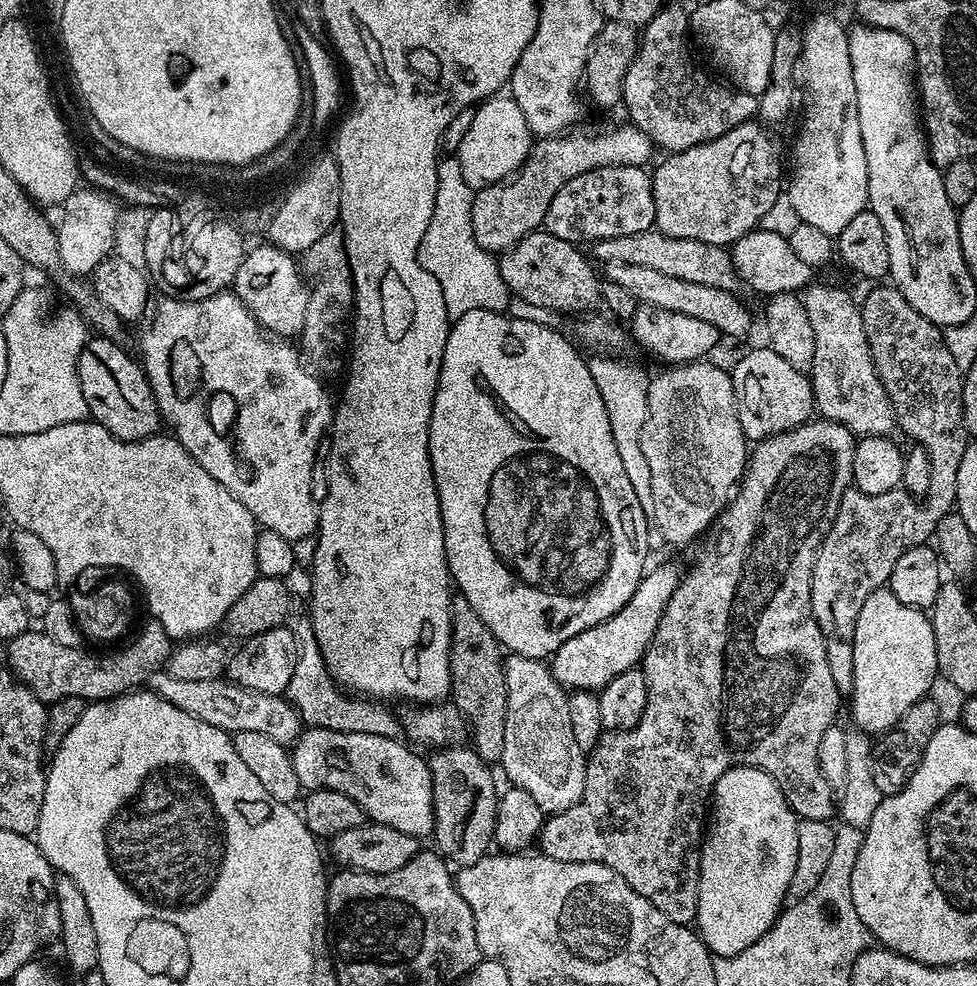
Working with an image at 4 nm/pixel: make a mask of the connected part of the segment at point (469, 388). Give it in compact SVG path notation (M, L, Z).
M480 309L451 321L442 354L442 370L434 394L428 445L442 510L449 577L454 581L459 595L464 596L470 606L474 606L478 618L490 626L494 638L511 655L544 660L552 657L562 642L570 642L574 634L582 634L582 630L590 630L590 626L606 622L606 618L618 614L618 610L630 602L649 567L650 520L644 515L642 502L638 502L638 494L634 494L634 486L630 486L630 477L622 467L618 446L614 446L614 434L610 434L610 418L606 418L606 406L602 406L602 394L598 394L598 386L594 386L588 360L580 357L581 349L562 333L536 320L523 320L520 316L510 315Z

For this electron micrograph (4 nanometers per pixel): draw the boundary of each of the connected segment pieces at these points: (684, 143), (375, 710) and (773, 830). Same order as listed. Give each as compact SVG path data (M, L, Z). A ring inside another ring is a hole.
M665 3L650 22L643 25L639 33L640 49L634 54L634 62L630 62L630 70L626 70L626 78L622 82L622 108L628 111L627 119L635 128L642 130L652 139L657 149L665 148L665 153L690 150L690 146L705 144L718 139L726 130L734 130L734 126L749 123L759 113L760 102L748 92L723 88L720 84L708 80L704 72L692 61L688 53L688 44L684 39L690 36L690 16L680 4Z
M304 618L297 625L294 624L292 629L296 640L296 664L285 697L299 713L301 721L309 727L338 730L344 733L378 734L397 739L402 732L397 717L395 719L388 711L382 709L385 707L376 705L369 699L344 693L332 679L322 658L321 648L314 637L311 619Z
M737 764L736 767L726 770L722 778L712 787L712 799L710 801L710 819L706 824L706 835L700 846L700 877L698 878L698 906L696 907L695 931L708 947L713 957L732 956L741 954L748 946L753 946L768 930L770 930L776 917L780 915L786 904L788 887L798 861L798 817L792 807L786 802L784 791L780 784L770 774L766 774L760 768Z

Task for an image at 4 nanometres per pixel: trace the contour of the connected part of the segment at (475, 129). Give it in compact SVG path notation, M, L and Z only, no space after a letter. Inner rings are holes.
M500 94L485 99L474 110L474 121L466 135L456 146L456 159L462 168L462 176L472 189L505 180L524 164L534 143L534 137L526 124L522 110L511 96Z

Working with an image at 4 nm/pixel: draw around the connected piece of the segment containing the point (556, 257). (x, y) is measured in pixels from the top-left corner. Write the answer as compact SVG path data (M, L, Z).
M537 230L499 257L501 278L517 301L525 300L536 308L549 308L552 312L592 314L602 304L602 280L601 277L596 277L596 272L592 269L593 261L580 252L583 251L577 245L562 238L554 238L554 234L549 232Z

